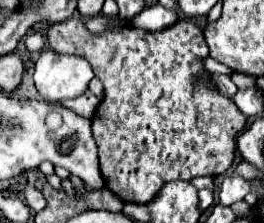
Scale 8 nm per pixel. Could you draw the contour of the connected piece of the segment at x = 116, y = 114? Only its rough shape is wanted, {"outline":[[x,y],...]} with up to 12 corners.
{"outline":[[193,21],[51,25],[105,87],[105,187],[151,203],[227,173],[247,117]]}

